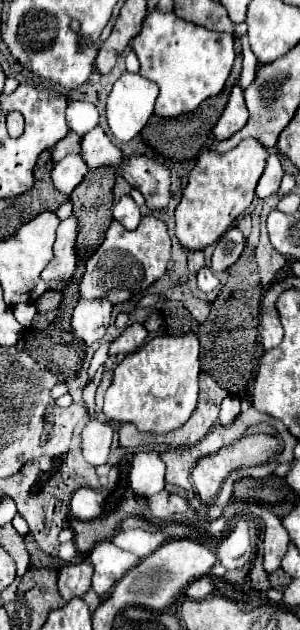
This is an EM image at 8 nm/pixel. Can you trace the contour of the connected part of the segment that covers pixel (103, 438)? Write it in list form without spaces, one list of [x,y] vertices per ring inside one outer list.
[[[92,418],[82,430],[82,456],[92,466],[106,464],[112,446],[112,424]]]

